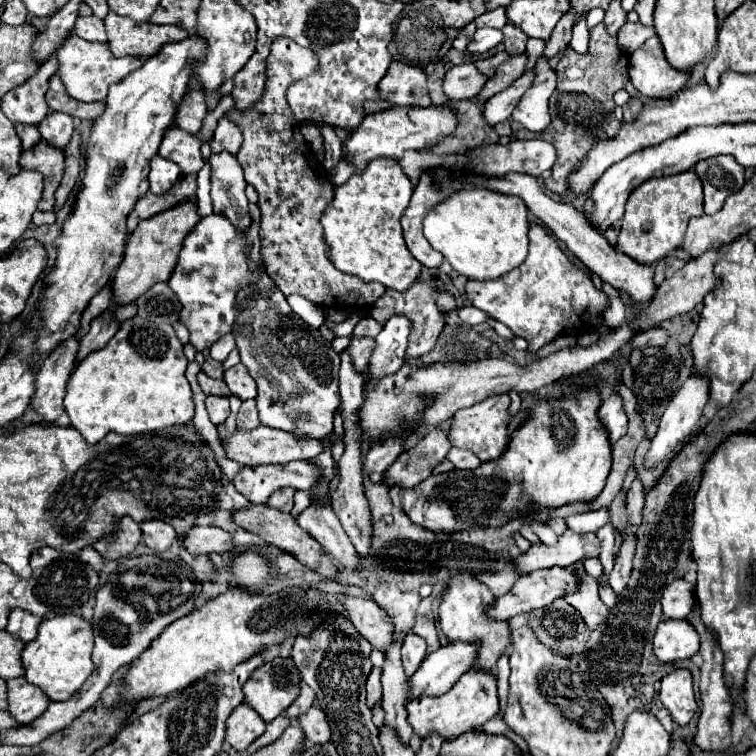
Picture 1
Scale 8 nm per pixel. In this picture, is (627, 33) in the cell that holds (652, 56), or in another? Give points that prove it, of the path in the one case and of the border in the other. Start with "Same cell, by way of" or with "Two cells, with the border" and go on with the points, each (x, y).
Two cells, with the border (629, 55), (633, 53), (634, 50), (637, 50), (639, 47), (641, 47), (641, 45), (647, 39), (654, 37), (656, 34)

